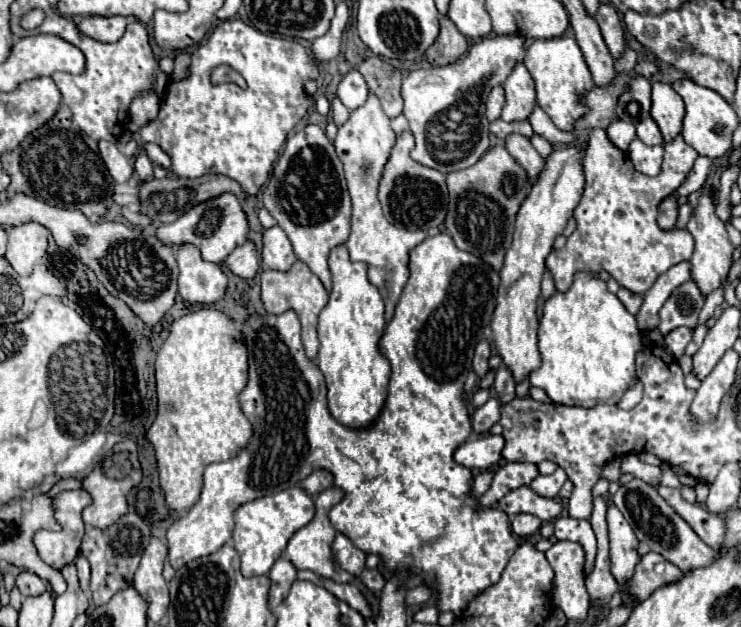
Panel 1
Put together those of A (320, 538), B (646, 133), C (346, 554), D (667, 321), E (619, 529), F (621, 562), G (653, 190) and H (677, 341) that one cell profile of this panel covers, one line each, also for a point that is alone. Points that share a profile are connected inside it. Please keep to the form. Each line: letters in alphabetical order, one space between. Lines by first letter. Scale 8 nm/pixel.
A
B
C
D
E F
G
H

